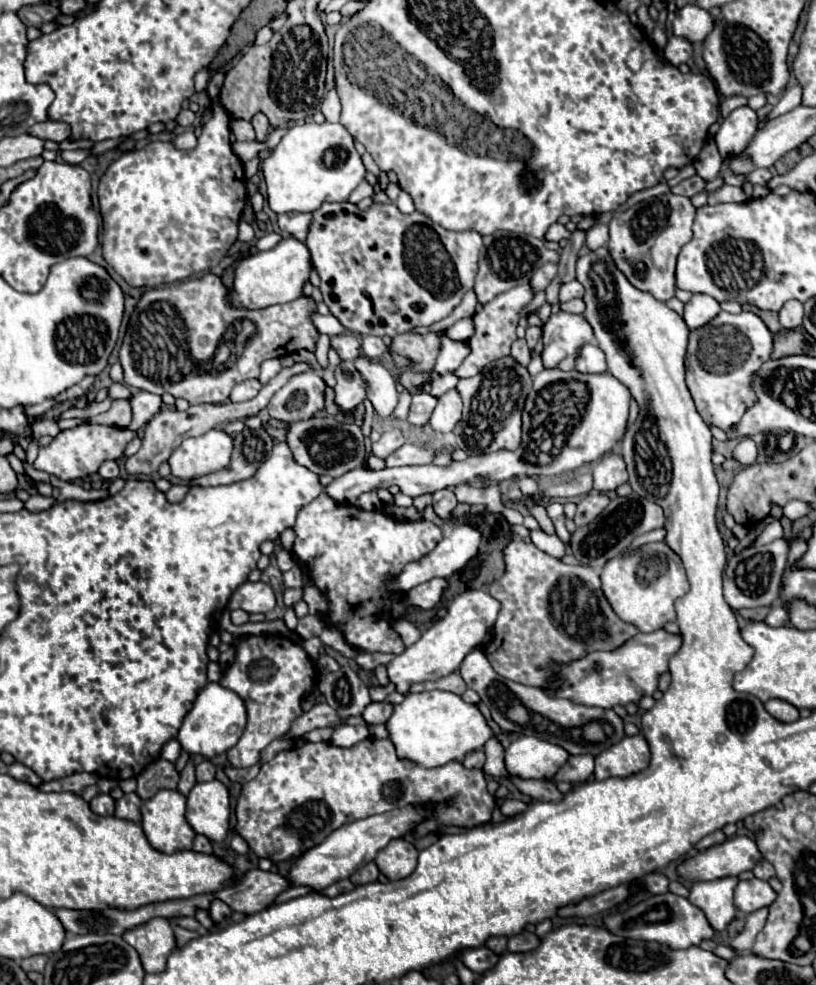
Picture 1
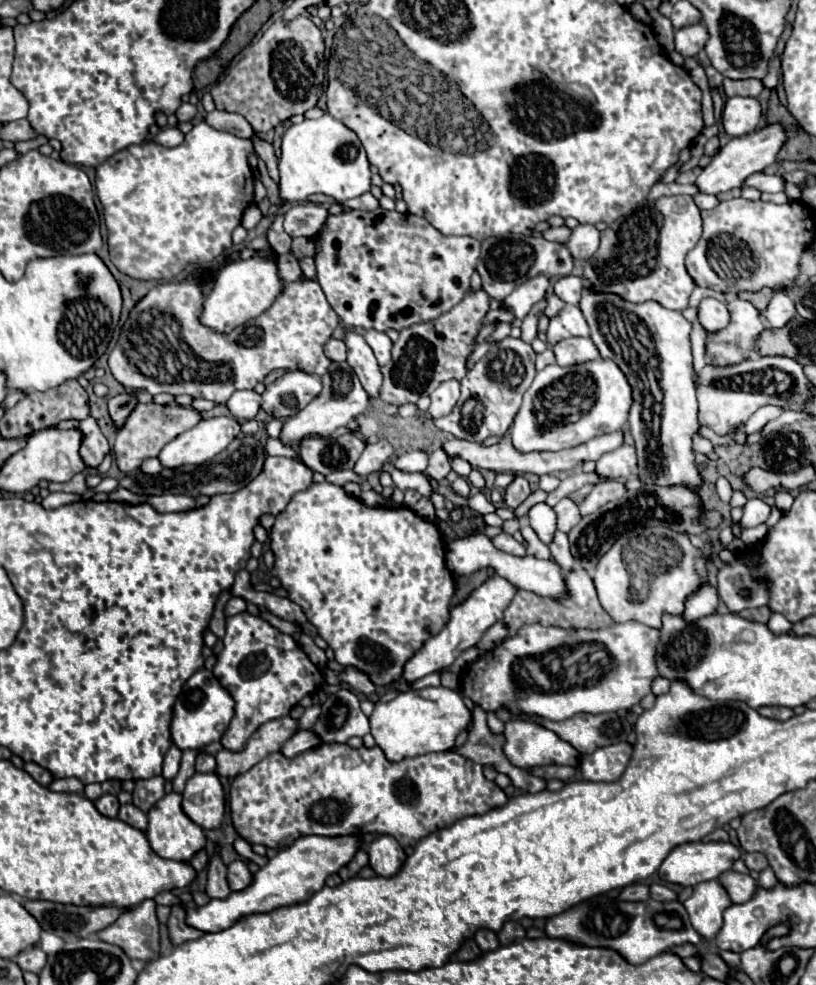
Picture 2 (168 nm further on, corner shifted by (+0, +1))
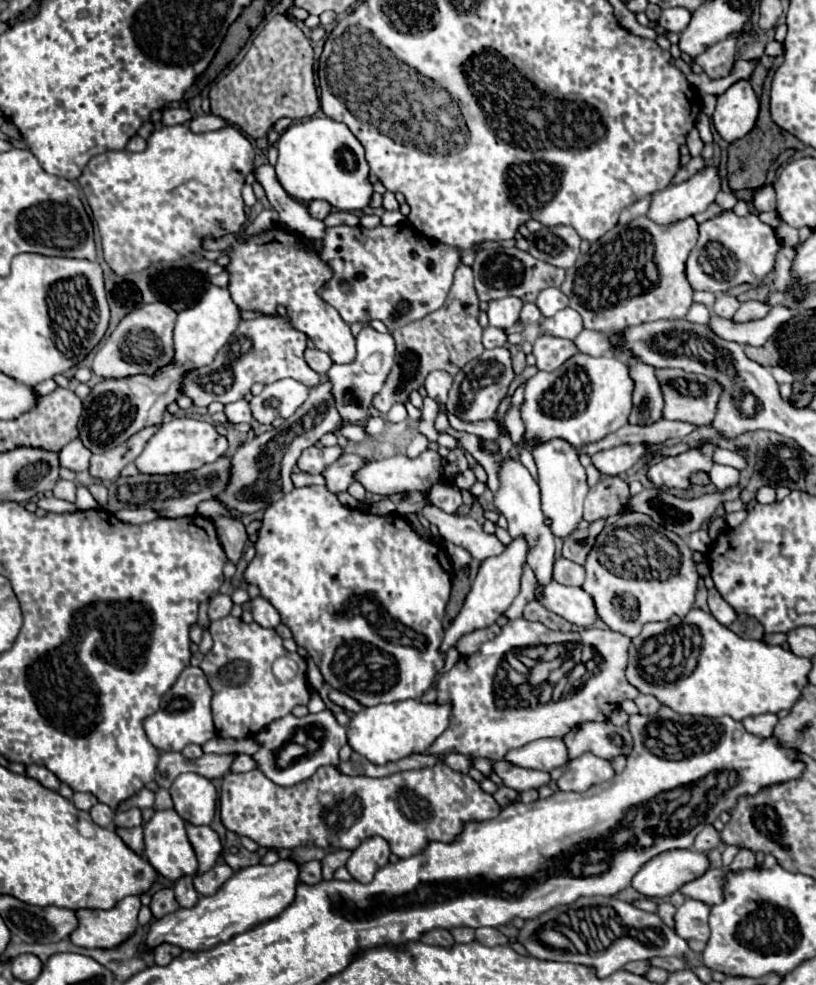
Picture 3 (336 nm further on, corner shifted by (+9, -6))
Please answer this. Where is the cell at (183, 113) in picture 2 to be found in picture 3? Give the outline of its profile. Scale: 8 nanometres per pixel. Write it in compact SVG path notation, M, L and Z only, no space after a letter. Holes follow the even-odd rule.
M183 107L163 111L163 125L183 125L183 123L189 123L189 121L191 121L191 115Z

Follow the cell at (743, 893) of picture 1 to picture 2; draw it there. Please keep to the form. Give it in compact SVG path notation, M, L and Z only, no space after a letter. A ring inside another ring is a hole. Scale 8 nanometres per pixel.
M734 870L720 874L718 882L728 892L730 900L736 902L736 904L750 900L750 896L754 894L754 888L756 888L756 880L750 878L750 874L740 874L740 872L734 872Z

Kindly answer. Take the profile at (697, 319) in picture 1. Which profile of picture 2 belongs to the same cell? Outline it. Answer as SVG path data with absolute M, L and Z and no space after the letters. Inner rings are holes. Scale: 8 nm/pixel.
M704 298L698 306L698 320L708 332L720 332L728 326L730 314L726 310L726 304L722 304L716 298Z

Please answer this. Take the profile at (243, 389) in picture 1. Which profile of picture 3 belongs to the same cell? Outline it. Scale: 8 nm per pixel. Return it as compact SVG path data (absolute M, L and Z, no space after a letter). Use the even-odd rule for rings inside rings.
M245 399L225 405L225 415L227 415L229 423L249 423L249 425L253 425L253 415L251 415L249 403Z

